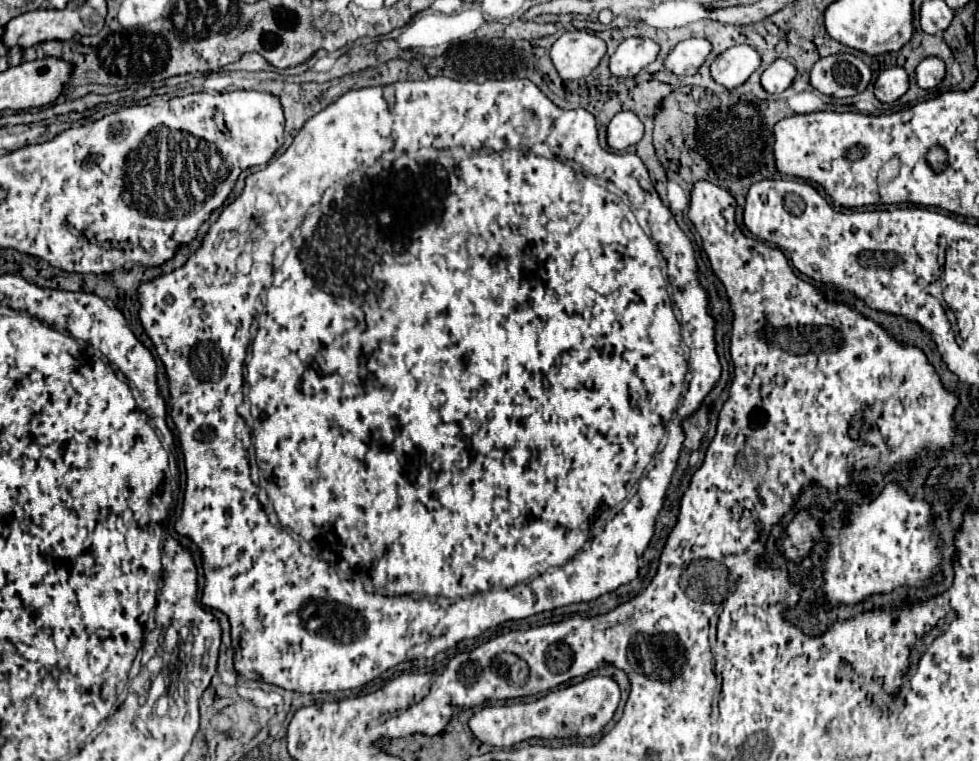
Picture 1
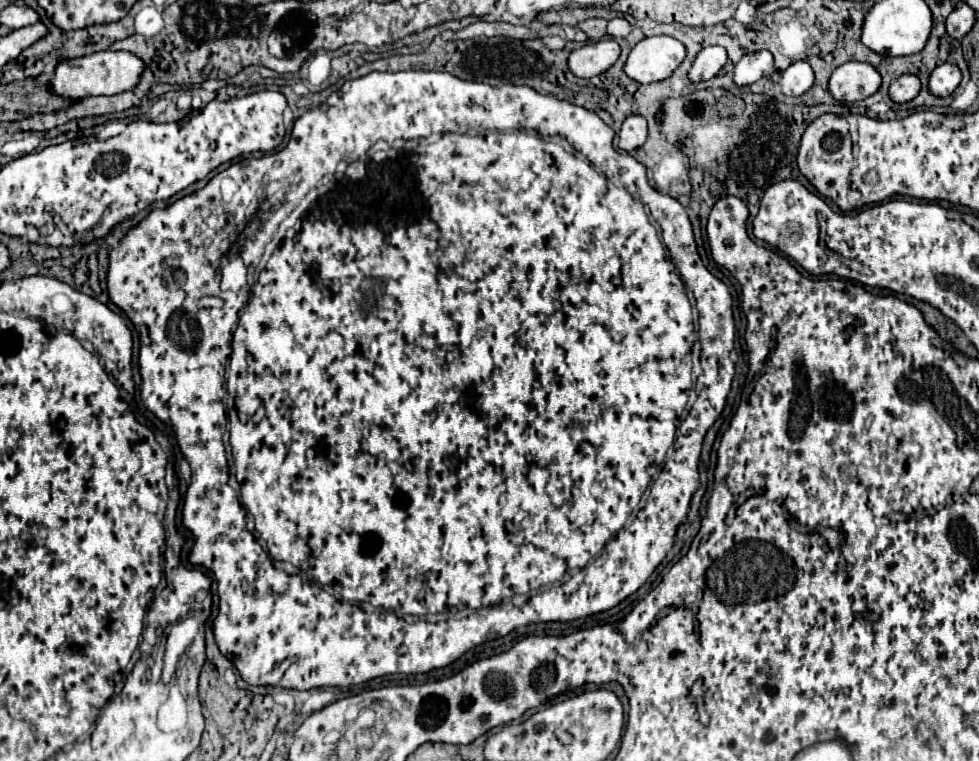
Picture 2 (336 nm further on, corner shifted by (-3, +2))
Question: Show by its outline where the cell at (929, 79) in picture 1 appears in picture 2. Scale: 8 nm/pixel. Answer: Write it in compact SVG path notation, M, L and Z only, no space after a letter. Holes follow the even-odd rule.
M941 64L933 70L931 78L929 78L929 90L935 96L949 96L953 94L953 90L959 86L961 82L961 70L953 64Z

